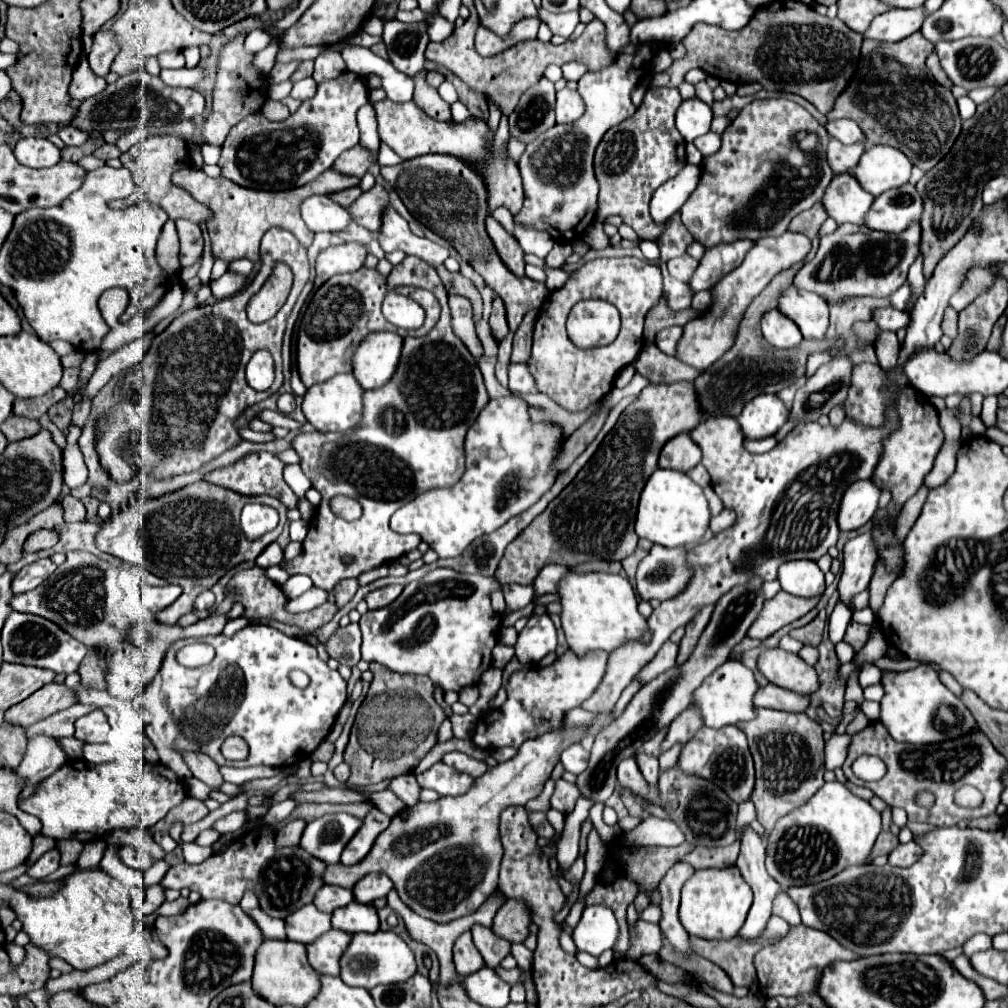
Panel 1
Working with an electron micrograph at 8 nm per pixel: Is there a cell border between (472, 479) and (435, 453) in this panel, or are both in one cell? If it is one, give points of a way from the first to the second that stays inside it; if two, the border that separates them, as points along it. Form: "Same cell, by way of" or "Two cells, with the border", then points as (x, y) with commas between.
Two cells, with the border (390, 519), (399, 508), (402, 508), (422, 493), (428, 492), (430, 489), (450, 488), (461, 480), (466, 470), (465, 438), (467, 432), (490, 399)

